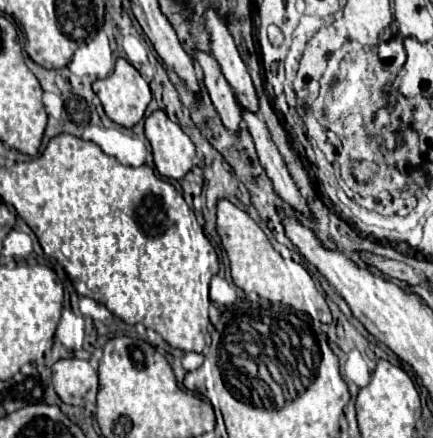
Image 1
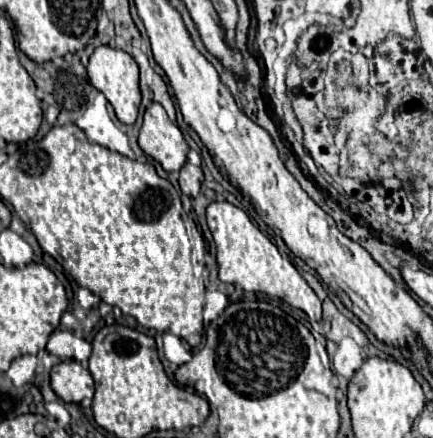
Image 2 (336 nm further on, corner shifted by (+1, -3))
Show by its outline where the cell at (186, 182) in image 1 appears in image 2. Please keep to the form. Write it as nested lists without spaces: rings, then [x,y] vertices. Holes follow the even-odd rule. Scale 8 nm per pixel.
[[[191,163],[183,165],[179,171],[179,187],[182,194],[189,197],[197,197],[203,183],[203,171],[201,167],[195,167]]]

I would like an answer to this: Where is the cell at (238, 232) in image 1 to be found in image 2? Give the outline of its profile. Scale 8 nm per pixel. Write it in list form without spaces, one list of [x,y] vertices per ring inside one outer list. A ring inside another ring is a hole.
[[[215,201],[207,207],[207,223],[213,233],[217,245],[217,265],[219,265],[219,279],[223,283],[241,285],[245,291],[265,293],[271,297],[279,297],[291,307],[297,307],[309,315],[309,319],[321,321],[321,301],[307,285],[307,281],[289,259],[279,255],[277,247],[255,227],[249,217],[235,205],[227,201]]]

